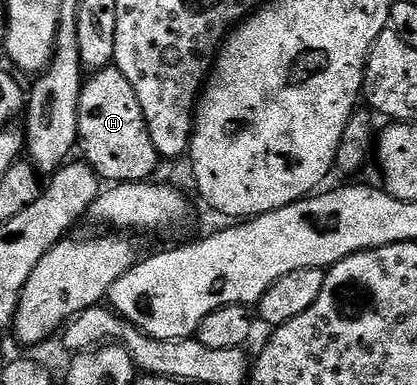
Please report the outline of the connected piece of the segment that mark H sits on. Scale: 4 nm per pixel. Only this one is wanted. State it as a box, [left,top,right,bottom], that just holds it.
[78,64,160,183]

